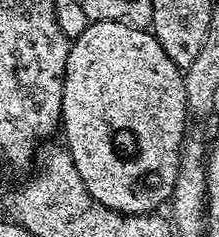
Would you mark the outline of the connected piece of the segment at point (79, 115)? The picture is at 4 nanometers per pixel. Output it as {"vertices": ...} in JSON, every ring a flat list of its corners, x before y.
{"vertices":[[94,20,79,34,77,40,72,41,67,54,67,70,65,71,65,81,63,82,63,110,61,111,60,127,65,128,64,143,69,149,71,158,75,162,75,170,79,170,79,178,83,178,83,186,103,206,107,206,116,212,126,212,128,216,143,216,153,214,158,211,161,203,168,201,173,194,175,178,181,165,181,146,187,139,185,133,185,120,187,121,187,111,185,103,184,75,182,69,178,68,171,58,167,58,167,50,159,46,157,37,152,31,144,28,128,28,119,22,103,22]]}

